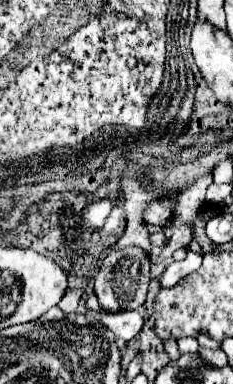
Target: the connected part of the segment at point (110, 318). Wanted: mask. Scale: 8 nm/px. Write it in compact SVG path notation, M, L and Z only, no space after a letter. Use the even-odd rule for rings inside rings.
M99 307L97 311L93 311L93 317L99 319L107 329L111 329L121 339L133 339L143 327L143 317L139 311L111 313L111 311Z

